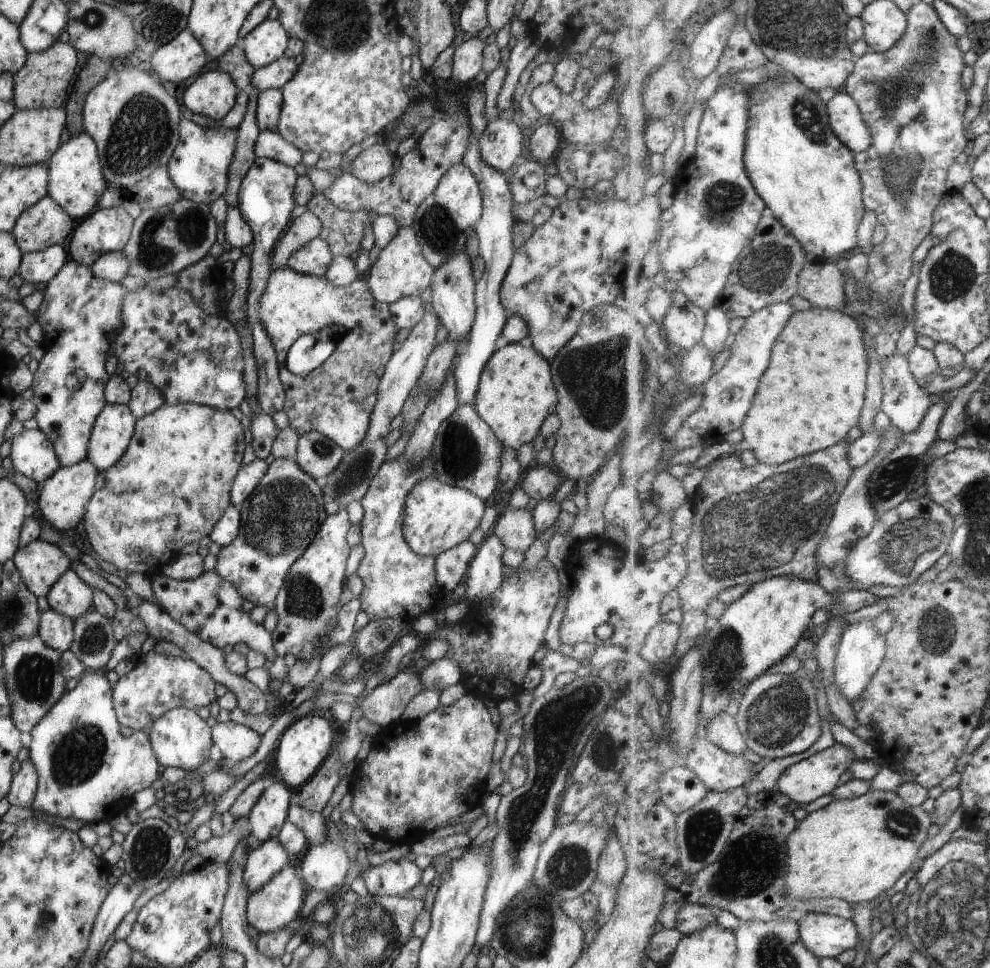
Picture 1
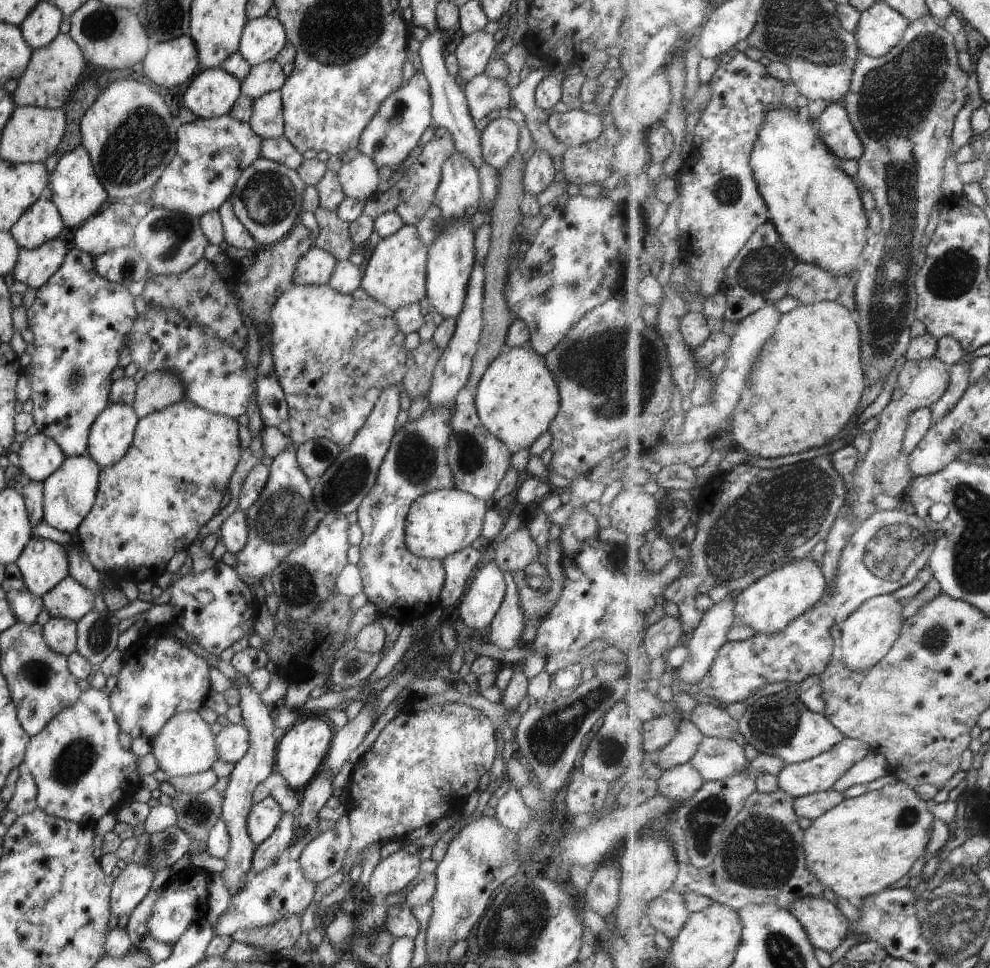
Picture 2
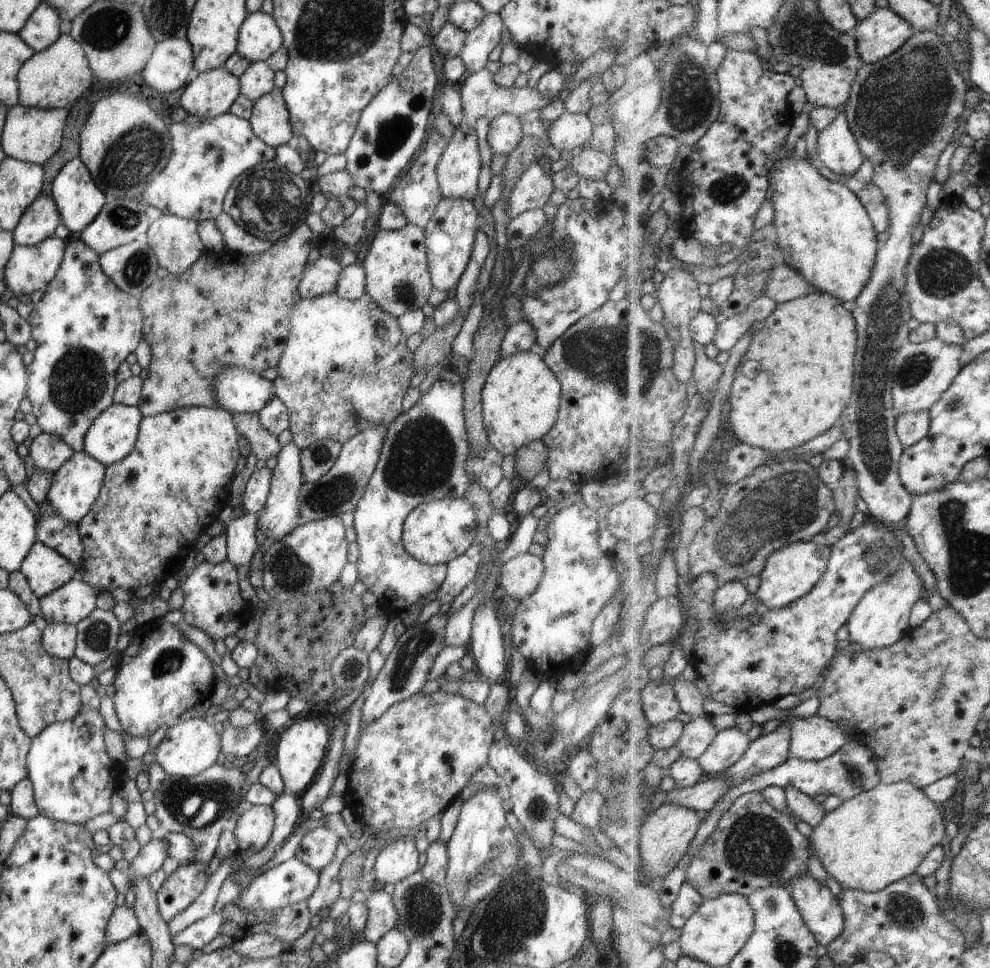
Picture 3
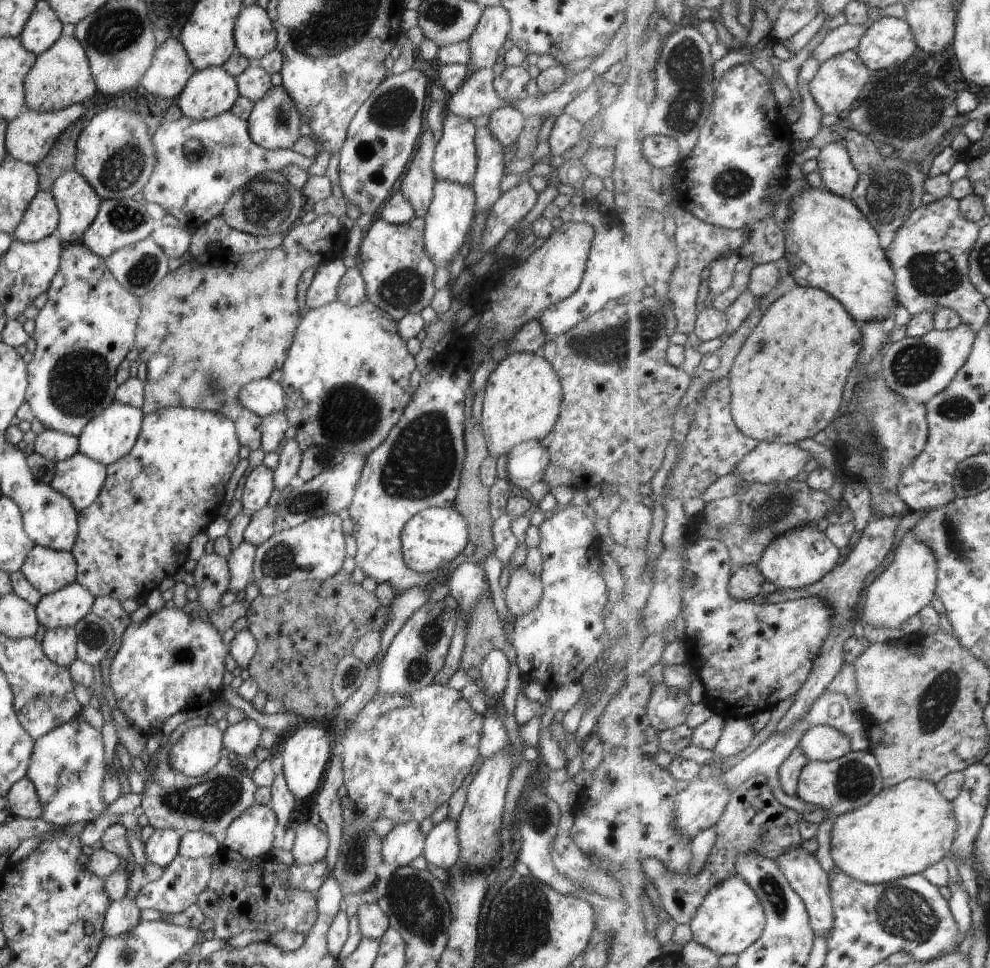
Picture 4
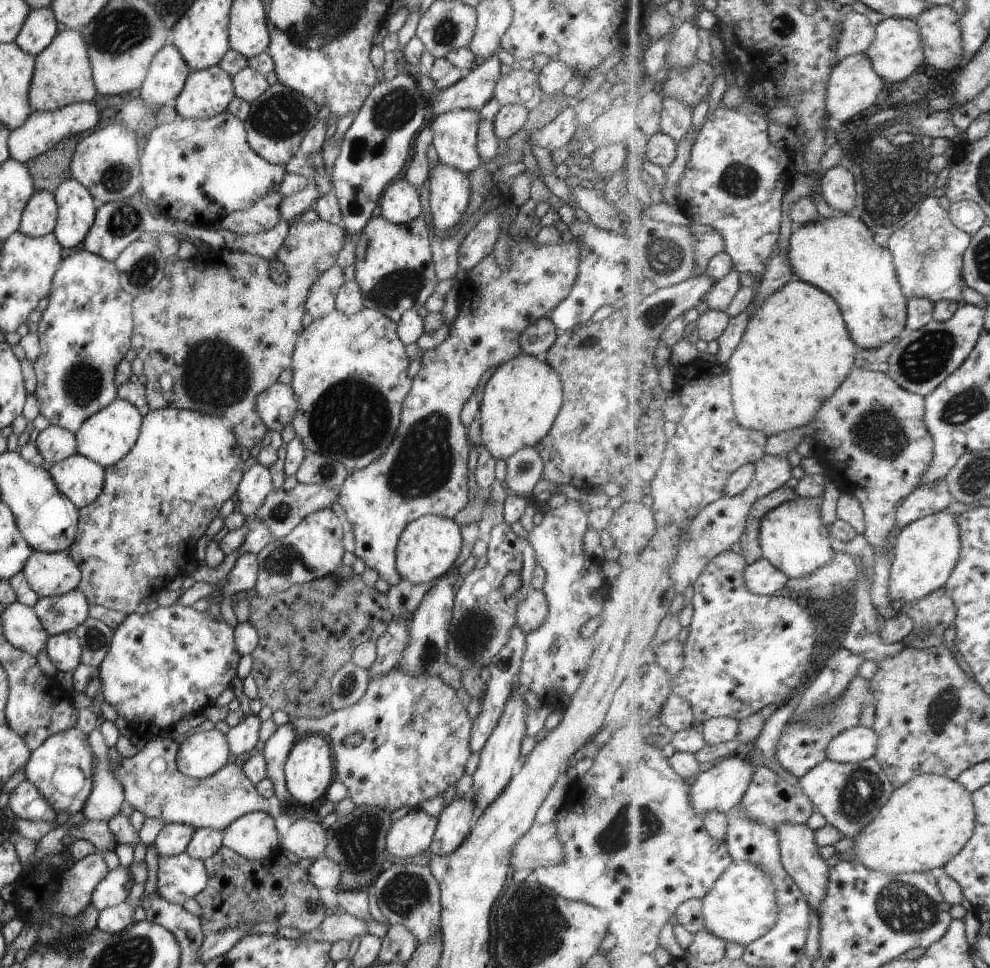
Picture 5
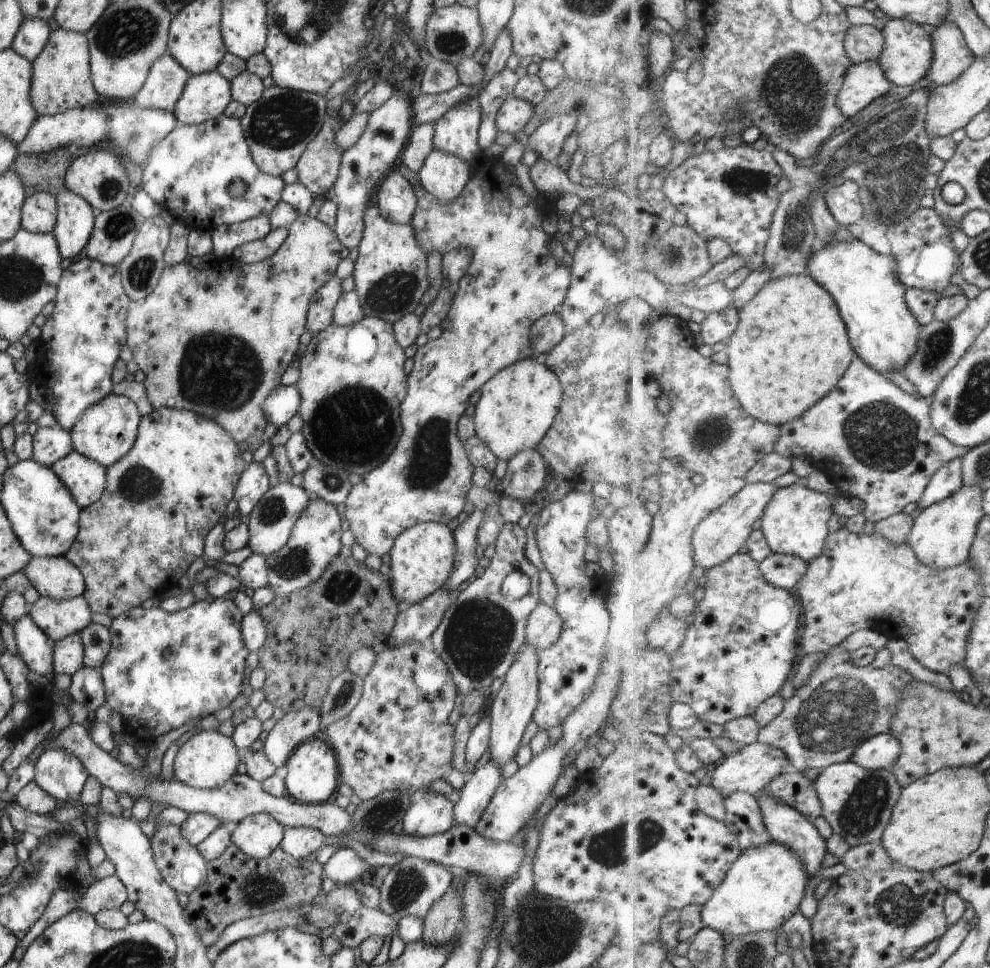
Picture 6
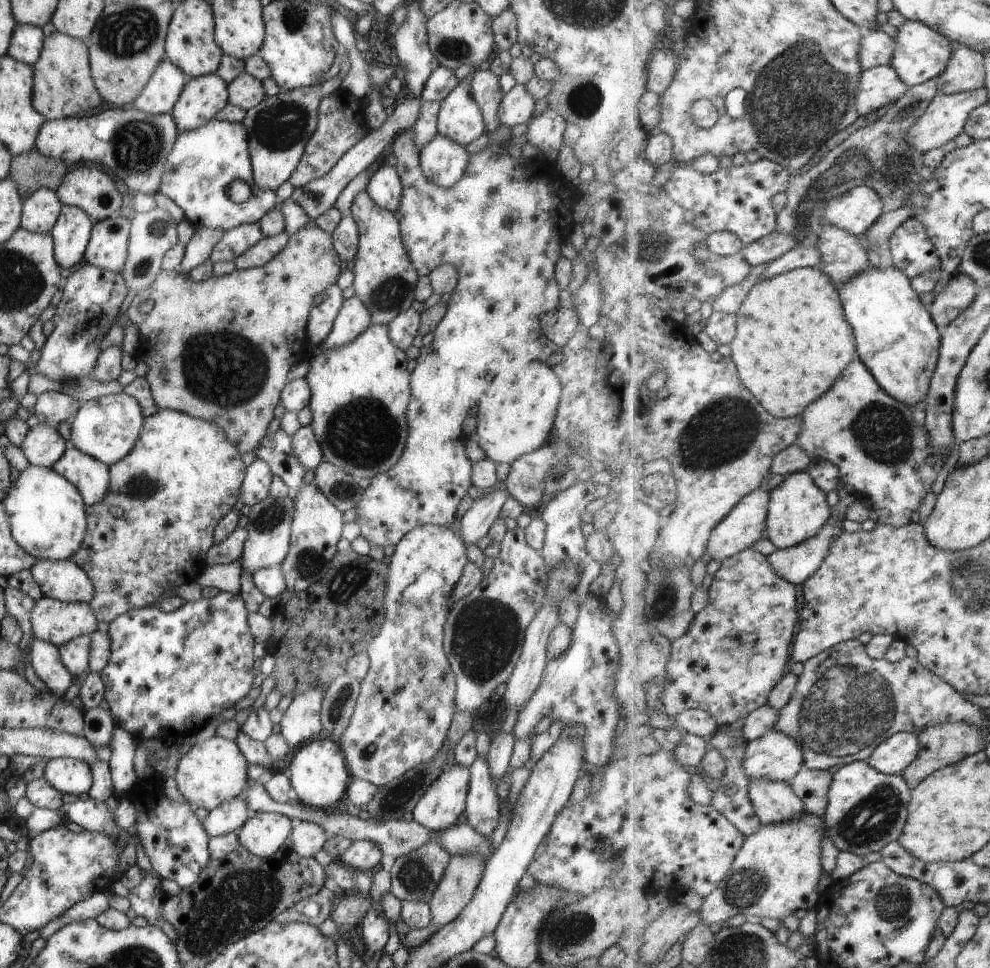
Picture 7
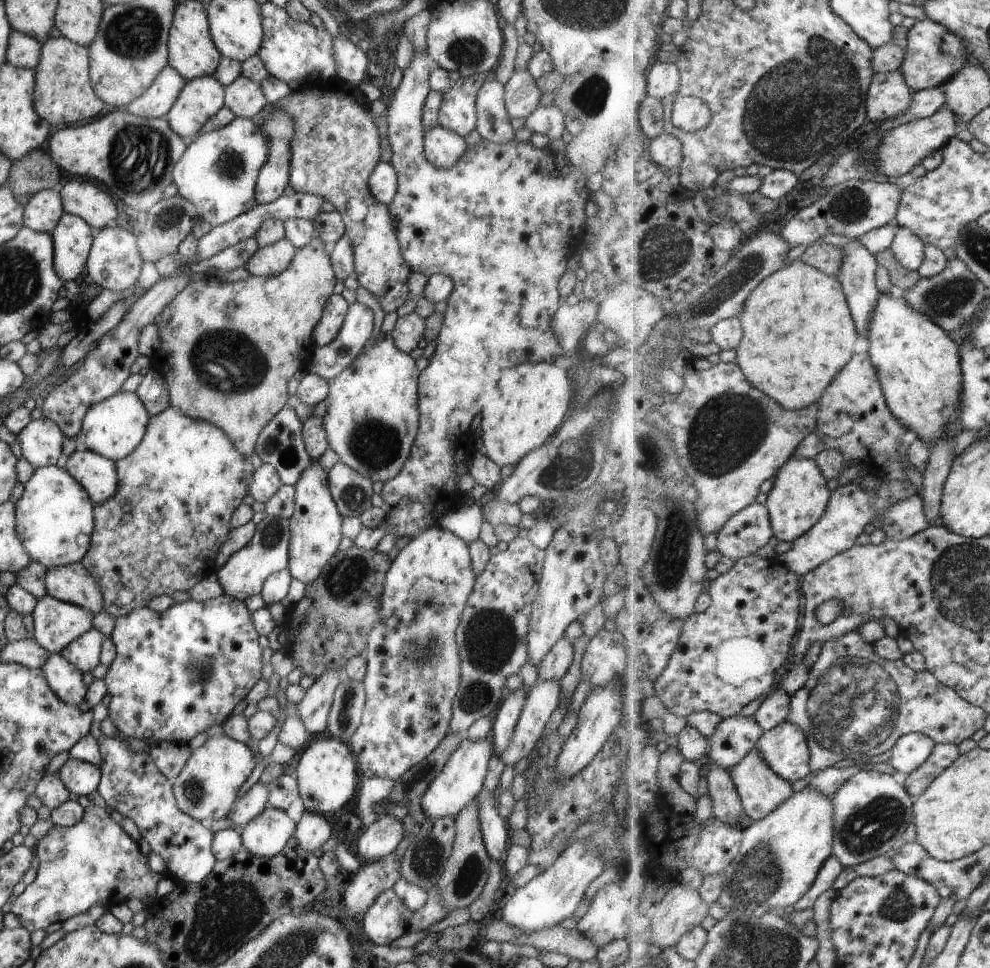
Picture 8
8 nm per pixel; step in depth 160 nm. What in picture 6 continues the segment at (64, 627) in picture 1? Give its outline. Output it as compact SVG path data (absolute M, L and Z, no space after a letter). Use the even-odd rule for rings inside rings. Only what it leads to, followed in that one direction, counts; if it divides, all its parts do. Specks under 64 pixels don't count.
M78 633L54 641L51 662L53 675L70 677L82 666L83 646Z

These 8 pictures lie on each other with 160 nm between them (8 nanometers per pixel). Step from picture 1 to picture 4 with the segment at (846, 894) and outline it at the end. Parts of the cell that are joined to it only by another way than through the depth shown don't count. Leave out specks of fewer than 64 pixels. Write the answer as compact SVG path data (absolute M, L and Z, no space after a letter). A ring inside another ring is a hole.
M909 779L885 790L867 806L833 817L830 856L835 867L867 884L883 884L898 878L924 873L930 866L945 859L955 842L959 823L954 801L943 796L939 787L928 780Z

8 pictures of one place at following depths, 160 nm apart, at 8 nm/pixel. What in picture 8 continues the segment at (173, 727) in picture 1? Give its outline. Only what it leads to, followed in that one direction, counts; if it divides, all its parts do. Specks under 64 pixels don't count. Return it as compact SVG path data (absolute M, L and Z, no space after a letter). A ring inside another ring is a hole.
M211 732L205 742L191 751L179 774L171 781L177 808L197 822L208 824L226 818L237 798L239 786L255 766L251 750L245 743L233 740L220 732Z

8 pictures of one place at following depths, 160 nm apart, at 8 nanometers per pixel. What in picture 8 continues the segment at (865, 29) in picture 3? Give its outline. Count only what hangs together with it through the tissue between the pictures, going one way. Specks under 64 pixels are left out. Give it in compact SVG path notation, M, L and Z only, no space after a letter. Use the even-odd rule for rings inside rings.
M929 18L917 21L907 35L906 55L900 72L914 92L936 89L948 83L973 60L964 40L945 25Z

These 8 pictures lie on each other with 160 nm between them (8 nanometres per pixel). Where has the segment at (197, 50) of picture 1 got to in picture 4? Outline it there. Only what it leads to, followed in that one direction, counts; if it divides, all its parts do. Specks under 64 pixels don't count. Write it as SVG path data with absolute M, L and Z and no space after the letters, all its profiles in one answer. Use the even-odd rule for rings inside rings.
M168 38L155 47L147 70L139 83L159 98L177 96L195 72L186 50L177 38Z

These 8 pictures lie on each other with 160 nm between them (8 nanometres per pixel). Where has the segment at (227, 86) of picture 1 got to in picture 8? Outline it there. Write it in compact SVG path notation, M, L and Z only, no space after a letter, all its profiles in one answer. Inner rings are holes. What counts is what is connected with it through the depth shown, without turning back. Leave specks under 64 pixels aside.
M203 75L186 81L171 108L161 117L167 121L177 136L187 140L195 136L201 125L223 106L224 86L217 82L213 75Z

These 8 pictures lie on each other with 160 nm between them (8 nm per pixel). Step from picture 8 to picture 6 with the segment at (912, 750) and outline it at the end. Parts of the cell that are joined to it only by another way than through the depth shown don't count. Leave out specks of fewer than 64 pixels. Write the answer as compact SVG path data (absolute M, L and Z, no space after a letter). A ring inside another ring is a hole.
M891 733L877 734L855 748L852 760L866 770L891 769L903 754L899 740Z

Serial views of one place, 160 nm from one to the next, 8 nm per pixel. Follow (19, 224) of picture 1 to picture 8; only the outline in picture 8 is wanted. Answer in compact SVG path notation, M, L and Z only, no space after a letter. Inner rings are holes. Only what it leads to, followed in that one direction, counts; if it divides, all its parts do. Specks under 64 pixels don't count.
M41 189L27 198L22 207L22 224L34 231L50 233L63 213L58 192Z

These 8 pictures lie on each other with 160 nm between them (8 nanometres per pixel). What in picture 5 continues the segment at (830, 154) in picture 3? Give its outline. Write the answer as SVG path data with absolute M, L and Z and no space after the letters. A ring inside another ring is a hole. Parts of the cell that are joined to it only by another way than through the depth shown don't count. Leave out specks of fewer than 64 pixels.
M838 165L825 171L819 180L818 190L828 206L835 211L849 215L857 206L855 175L843 166Z

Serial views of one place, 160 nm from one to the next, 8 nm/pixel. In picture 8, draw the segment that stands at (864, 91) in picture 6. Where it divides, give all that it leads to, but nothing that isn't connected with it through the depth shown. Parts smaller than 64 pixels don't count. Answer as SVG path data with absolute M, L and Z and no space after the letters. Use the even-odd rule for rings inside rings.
M875 73L867 93L868 119L882 124L903 117L914 105L914 93L903 73Z

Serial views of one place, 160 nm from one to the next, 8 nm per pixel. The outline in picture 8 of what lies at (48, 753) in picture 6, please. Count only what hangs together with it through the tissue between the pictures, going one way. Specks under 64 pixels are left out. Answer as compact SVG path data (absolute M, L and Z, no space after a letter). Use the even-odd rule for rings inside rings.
M67 759L57 770L60 781L68 792L87 795L96 790L100 781L100 768L94 764Z

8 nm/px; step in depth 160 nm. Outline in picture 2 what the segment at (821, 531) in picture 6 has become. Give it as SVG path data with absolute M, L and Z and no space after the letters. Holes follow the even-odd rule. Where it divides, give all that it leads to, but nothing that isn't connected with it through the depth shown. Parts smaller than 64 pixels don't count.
M812 557L806 558L806 561L786 564L760 578L735 598L736 622L734 624L751 627L754 631L753 635L781 633L788 628L791 621L803 616L822 600L828 584L822 565L815 562Z

